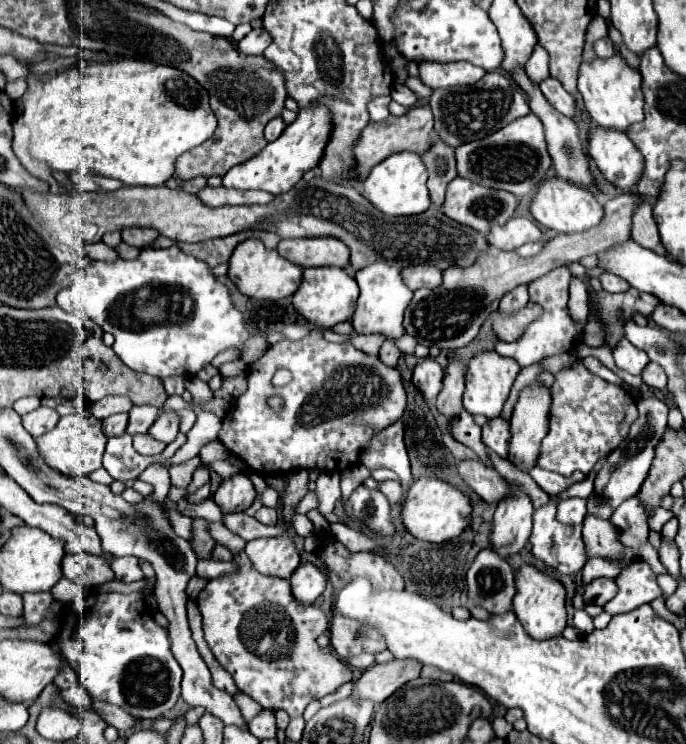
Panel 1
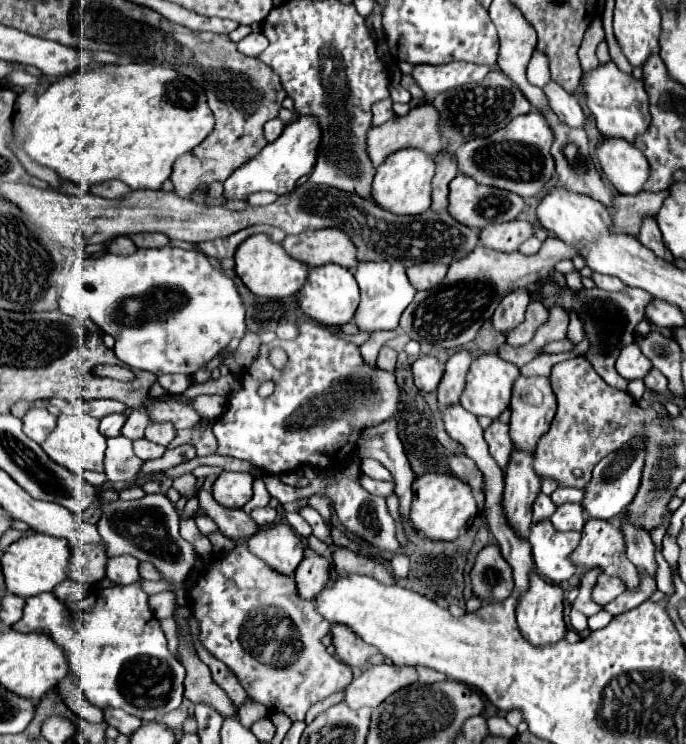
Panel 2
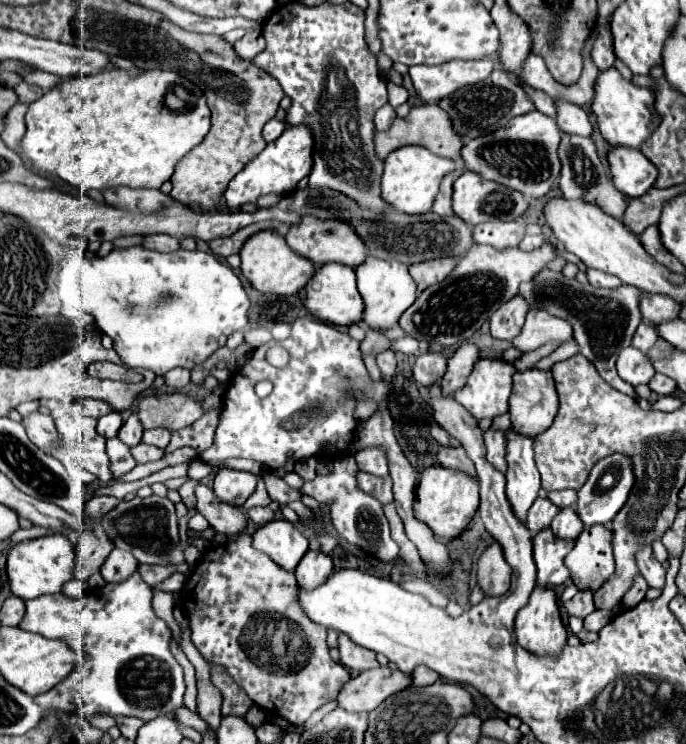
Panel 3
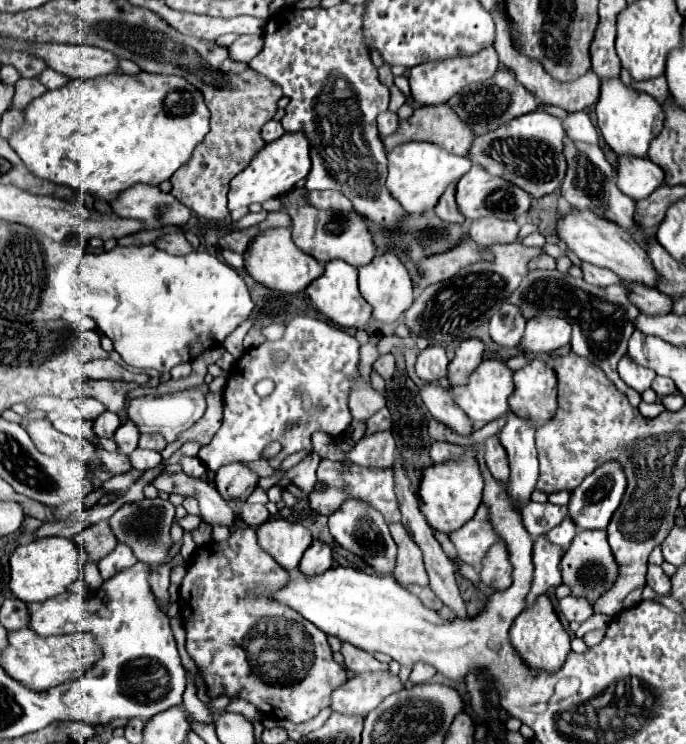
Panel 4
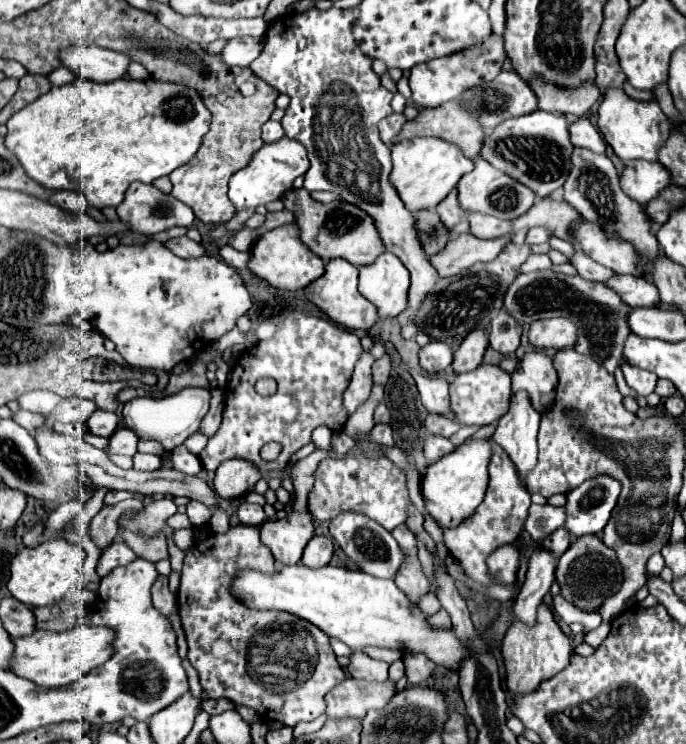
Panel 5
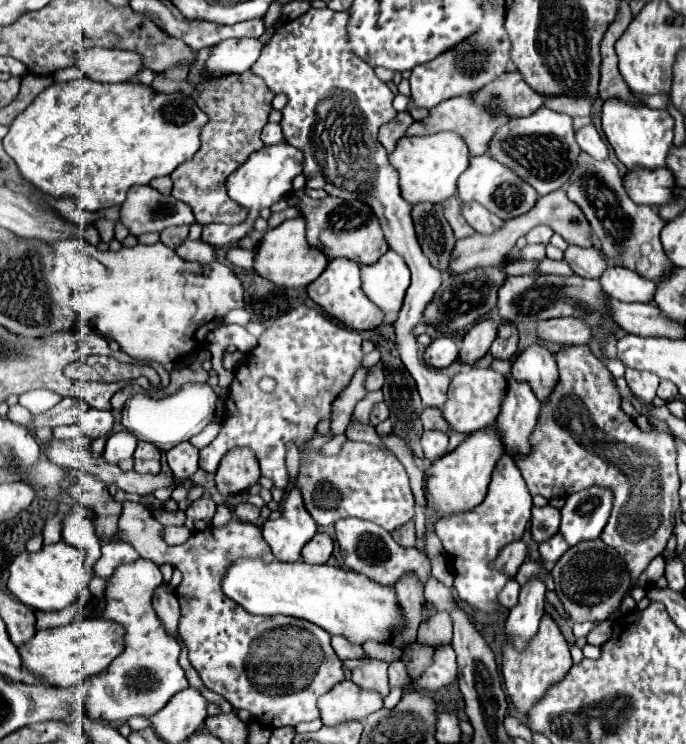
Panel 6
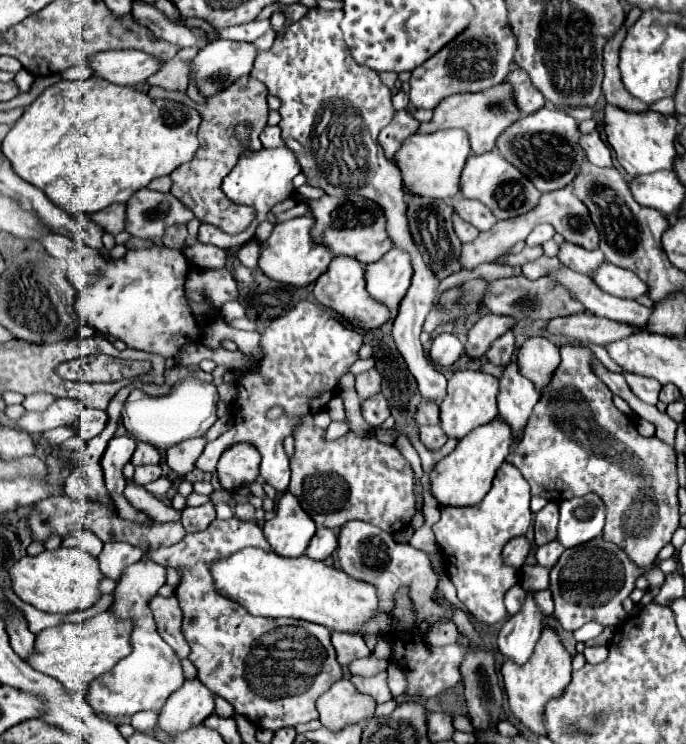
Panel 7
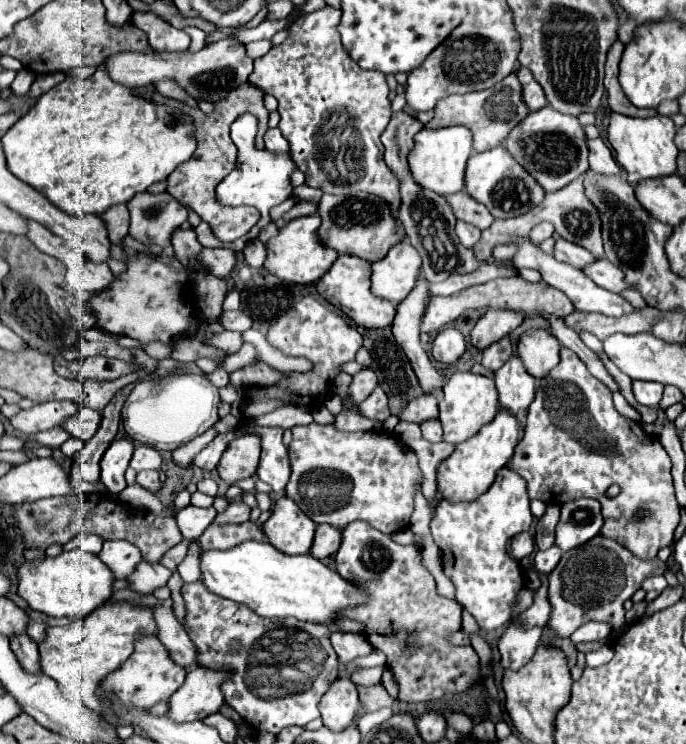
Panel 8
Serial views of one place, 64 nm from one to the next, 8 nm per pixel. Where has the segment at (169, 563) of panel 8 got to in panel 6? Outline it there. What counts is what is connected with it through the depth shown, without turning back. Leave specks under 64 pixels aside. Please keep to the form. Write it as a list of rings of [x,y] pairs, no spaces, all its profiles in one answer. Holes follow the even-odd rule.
[[[124,502],[122,516],[118,520],[118,532],[124,536],[124,542],[132,544],[140,558],[152,560],[159,566],[170,563],[182,572],[182,582],[176,588],[176,596],[180,600],[180,624],[178,632],[182,634],[186,646],[190,648],[190,664],[196,668],[204,686],[222,698],[226,698],[236,710],[248,710],[260,724],[266,726],[296,726],[298,722],[310,722],[320,718],[320,710],[316,700],[326,694],[334,684],[344,680],[344,670],[340,658],[334,654],[330,646],[330,634],[320,626],[308,620],[296,620],[292,616],[254,616],[248,614],[240,604],[224,596],[222,578],[224,572],[240,558],[240,556],[256,556],[264,562],[272,562],[274,554],[270,546],[264,542],[262,532],[256,524],[232,520],[224,528],[208,528],[204,532],[194,532],[188,542],[180,546],[168,546],[160,540],[162,524],[154,520],[150,510],[138,502]]]

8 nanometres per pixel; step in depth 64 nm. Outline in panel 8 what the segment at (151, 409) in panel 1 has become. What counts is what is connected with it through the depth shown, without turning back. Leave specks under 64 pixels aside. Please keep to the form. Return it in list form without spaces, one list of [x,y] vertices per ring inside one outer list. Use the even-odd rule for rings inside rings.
[[[128,438],[114,440],[110,448],[104,452],[100,468],[102,468],[102,484],[108,488],[108,492],[120,494],[126,488],[124,472],[130,464],[132,452],[134,452],[134,442]]]

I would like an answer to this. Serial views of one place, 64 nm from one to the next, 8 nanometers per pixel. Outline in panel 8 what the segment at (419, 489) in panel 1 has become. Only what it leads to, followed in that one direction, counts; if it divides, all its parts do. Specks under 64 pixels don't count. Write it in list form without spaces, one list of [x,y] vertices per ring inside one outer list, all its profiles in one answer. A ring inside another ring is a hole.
[[[498,410],[496,418],[480,428],[476,436],[470,436],[464,444],[458,444],[456,450],[438,466],[436,472],[436,486],[442,500],[448,502],[472,502],[480,494],[484,494],[492,480],[496,478],[496,472],[506,466],[510,456],[514,454],[514,448],[520,438],[520,424],[514,416],[510,416],[506,410]]]

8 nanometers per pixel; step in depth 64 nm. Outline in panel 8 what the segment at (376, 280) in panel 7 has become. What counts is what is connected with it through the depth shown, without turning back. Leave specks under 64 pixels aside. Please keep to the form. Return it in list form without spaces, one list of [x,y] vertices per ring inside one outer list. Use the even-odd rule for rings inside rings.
[[[398,242],[386,258],[372,264],[372,294],[398,306],[416,286],[420,266],[422,260],[416,248],[410,242]]]

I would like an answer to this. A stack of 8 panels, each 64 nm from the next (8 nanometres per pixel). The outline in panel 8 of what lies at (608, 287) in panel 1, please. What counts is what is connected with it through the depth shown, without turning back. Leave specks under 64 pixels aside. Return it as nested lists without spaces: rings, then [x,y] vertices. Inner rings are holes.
[[[564,238],[556,240],[556,248],[554,248],[554,258],[566,264],[572,264],[574,268],[586,268],[588,264],[592,264],[594,260],[598,260],[596,256],[592,256],[588,250],[584,250],[582,246],[576,246]]]

